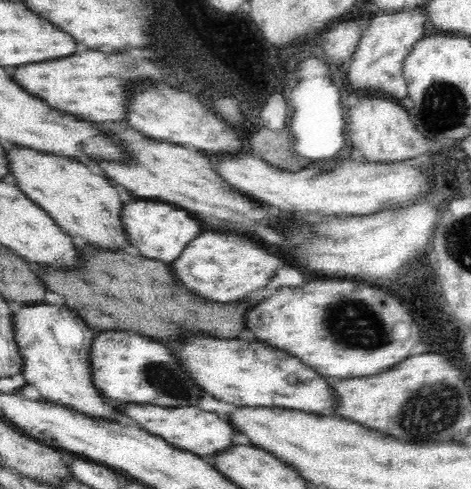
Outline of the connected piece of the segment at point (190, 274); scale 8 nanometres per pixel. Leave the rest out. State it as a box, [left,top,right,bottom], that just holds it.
[169,231,288,303]

